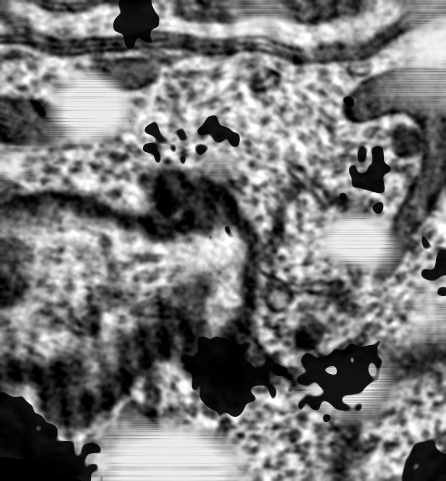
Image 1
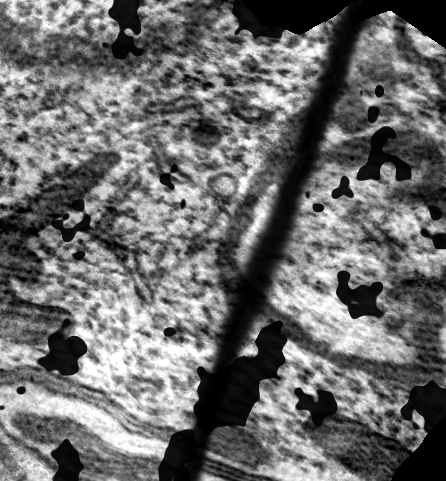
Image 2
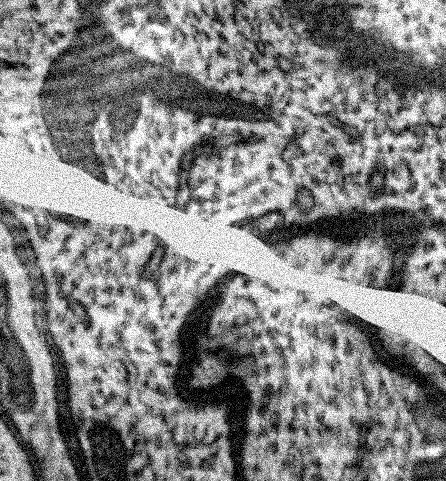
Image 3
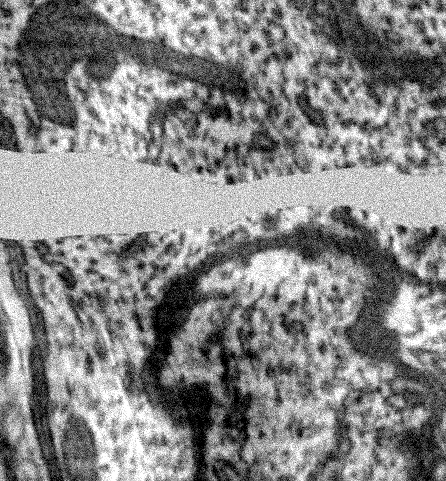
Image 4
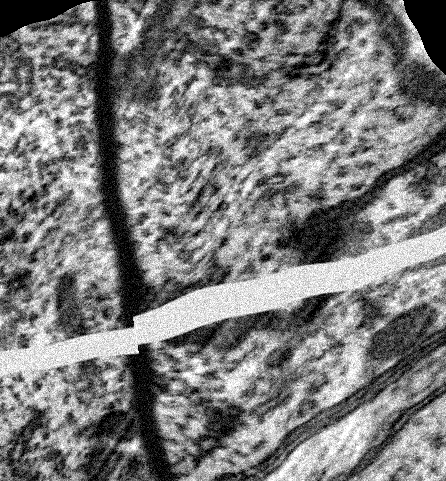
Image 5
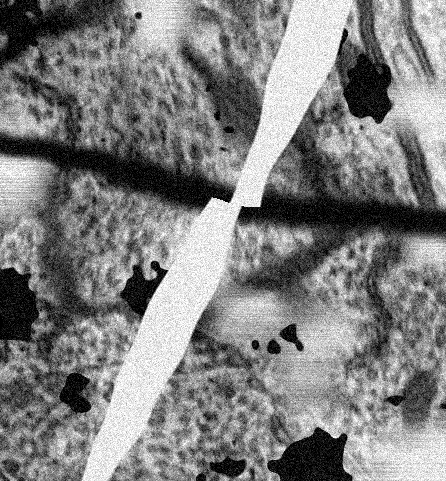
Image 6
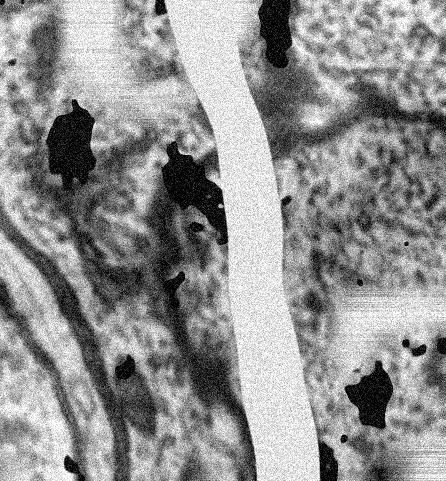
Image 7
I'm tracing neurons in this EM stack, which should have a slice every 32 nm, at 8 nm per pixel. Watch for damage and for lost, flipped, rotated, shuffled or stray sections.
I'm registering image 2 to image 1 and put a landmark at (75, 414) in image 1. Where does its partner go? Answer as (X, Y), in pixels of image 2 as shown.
(413, 150)

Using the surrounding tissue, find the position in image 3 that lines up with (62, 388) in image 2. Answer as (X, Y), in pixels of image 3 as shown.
(29, 256)

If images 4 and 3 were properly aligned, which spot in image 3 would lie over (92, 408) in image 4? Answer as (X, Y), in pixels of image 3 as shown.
(120, 419)

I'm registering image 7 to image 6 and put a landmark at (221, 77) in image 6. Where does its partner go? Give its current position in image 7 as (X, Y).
(218, 390)

